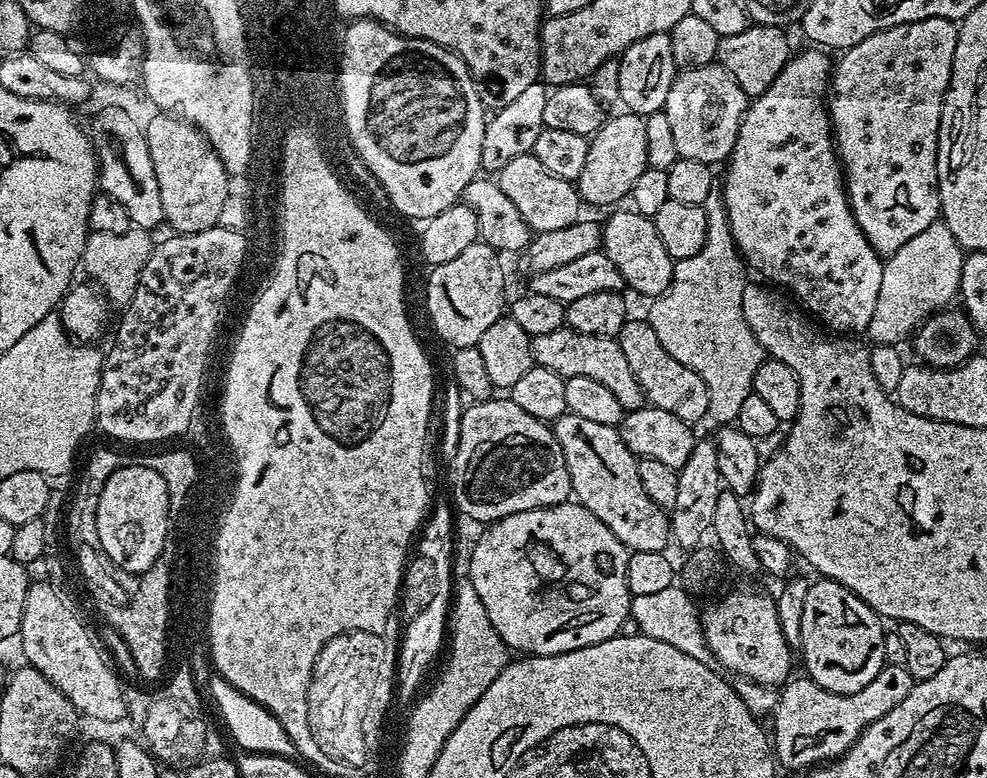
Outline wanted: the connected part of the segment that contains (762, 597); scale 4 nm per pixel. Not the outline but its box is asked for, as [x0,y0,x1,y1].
[702,588,794,690]

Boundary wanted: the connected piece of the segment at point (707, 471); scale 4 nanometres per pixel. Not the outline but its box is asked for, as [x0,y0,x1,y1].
[670,415,722,550]

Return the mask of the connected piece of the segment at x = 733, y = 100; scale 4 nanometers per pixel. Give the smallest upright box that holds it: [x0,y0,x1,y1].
[662,63,749,166]

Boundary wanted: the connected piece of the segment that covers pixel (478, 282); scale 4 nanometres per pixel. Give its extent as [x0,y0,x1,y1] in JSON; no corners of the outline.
[428,242,506,349]

